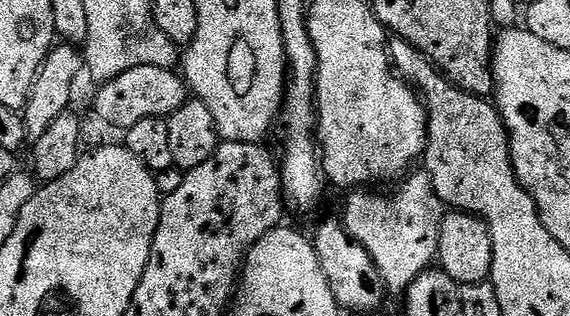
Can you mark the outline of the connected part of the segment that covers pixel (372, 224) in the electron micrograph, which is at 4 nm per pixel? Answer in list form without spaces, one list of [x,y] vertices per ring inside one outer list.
[[[419,172],[405,176],[389,197],[372,193],[376,191],[352,191],[344,205],[344,228],[372,256],[389,294],[403,294],[408,284],[438,257],[442,213],[436,208],[441,208],[442,203],[436,198],[427,172]]]

